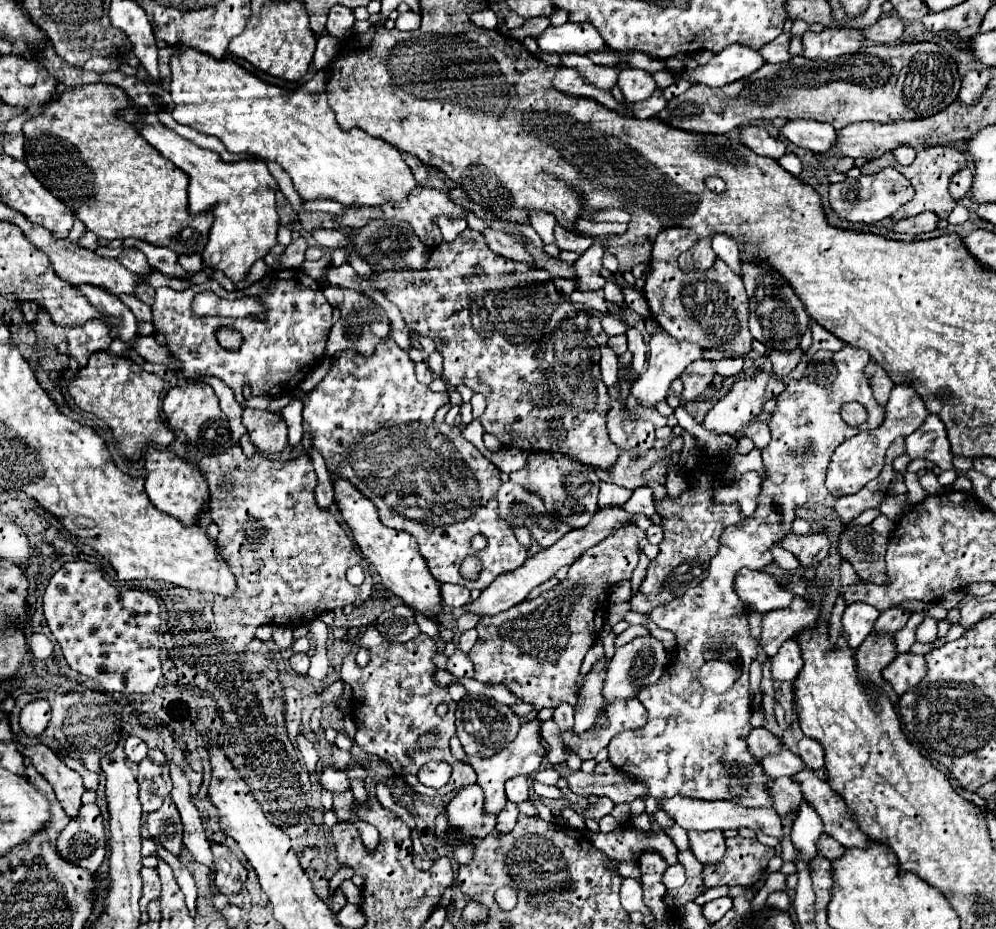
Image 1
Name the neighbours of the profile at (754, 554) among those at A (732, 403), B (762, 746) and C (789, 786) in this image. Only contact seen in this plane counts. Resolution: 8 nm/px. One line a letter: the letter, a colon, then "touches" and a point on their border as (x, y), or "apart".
A: touches (783, 390)
B: touches (747, 746)
C: touches (769, 794)

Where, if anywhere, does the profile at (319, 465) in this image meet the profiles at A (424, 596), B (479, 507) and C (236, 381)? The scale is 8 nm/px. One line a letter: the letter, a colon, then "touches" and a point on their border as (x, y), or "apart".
A: touches (333, 488)
B: touches (324, 460)
C: apart

